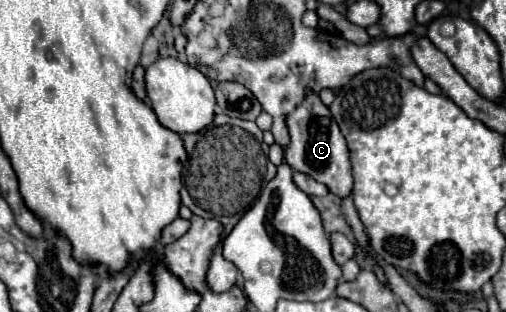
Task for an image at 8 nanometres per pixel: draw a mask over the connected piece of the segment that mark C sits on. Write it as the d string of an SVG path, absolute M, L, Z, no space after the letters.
M317 94L307 96L289 116L287 126L291 134L291 144L285 150L285 162L313 180L325 184L331 194L337 198L347 198L353 192L353 176L351 176L351 162L349 162L349 150L345 144L345 138L331 116L329 108L321 104Z

